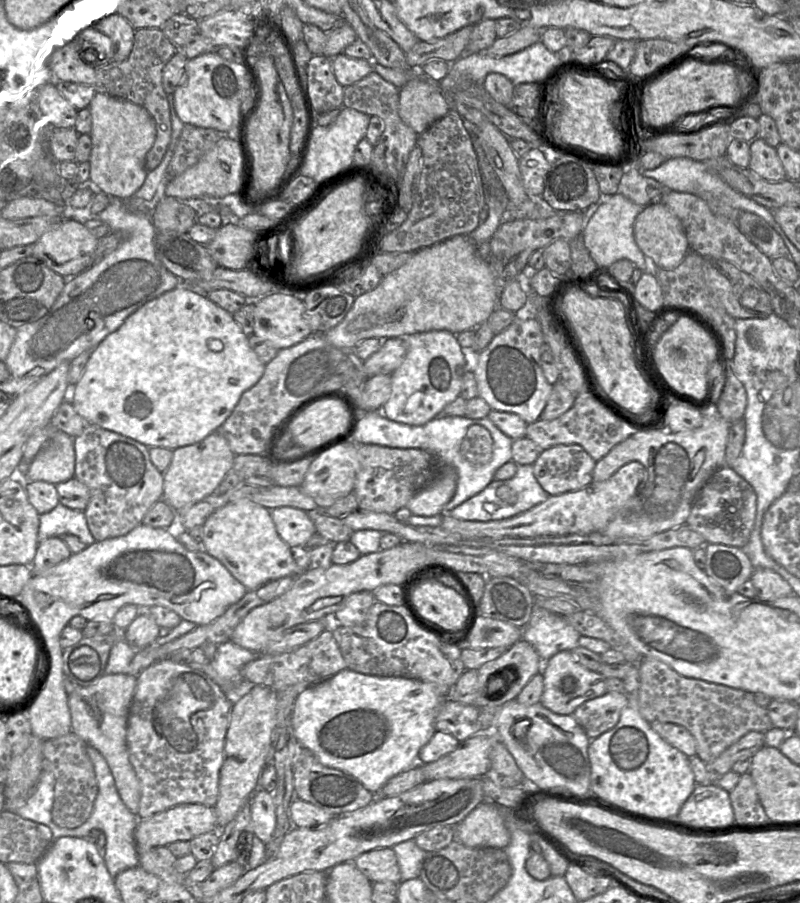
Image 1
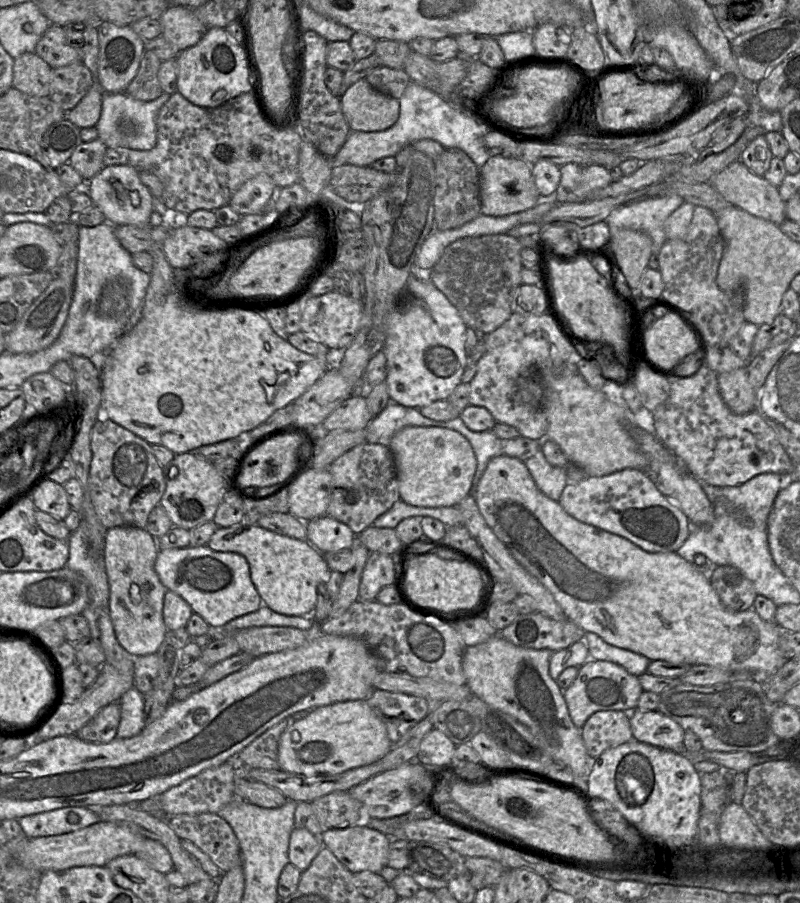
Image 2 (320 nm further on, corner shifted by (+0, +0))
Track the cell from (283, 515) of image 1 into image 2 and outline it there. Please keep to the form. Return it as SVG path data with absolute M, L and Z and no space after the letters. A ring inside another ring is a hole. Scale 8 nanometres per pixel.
M321 516L306 523L307 540L322 554L351 549L356 535L344 523Z

